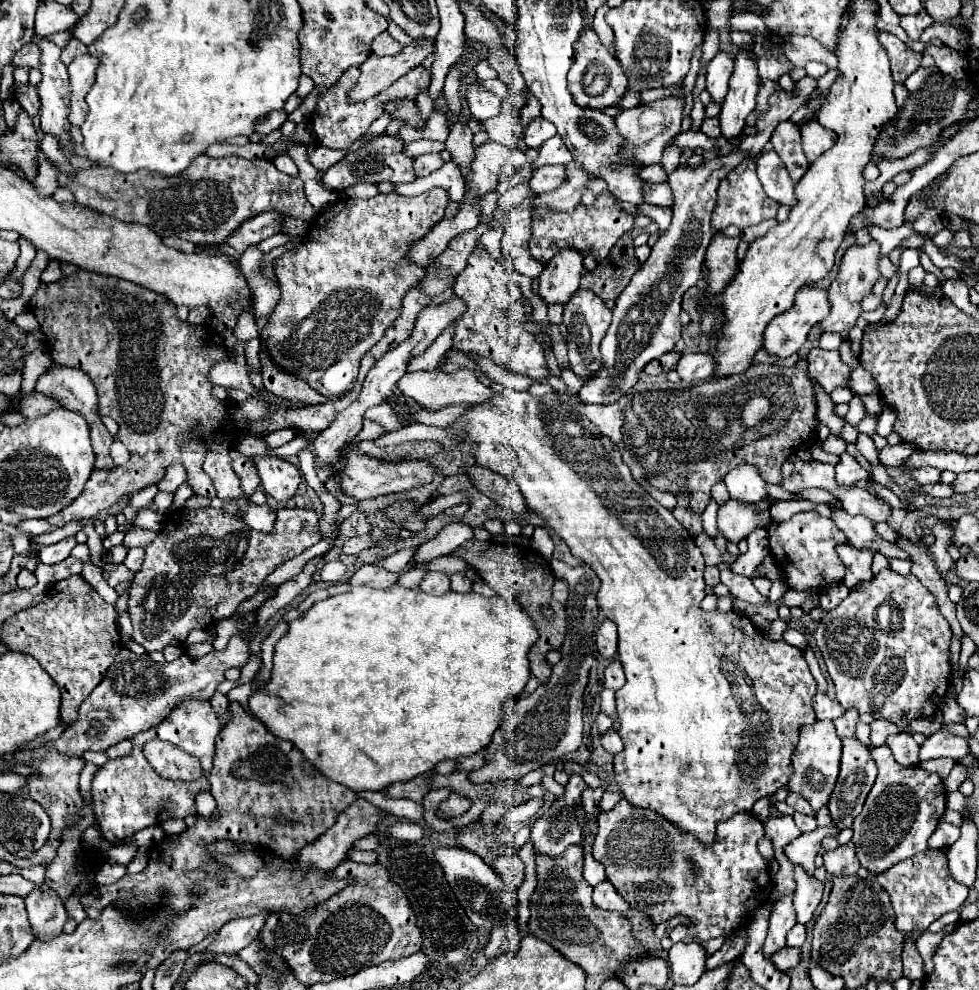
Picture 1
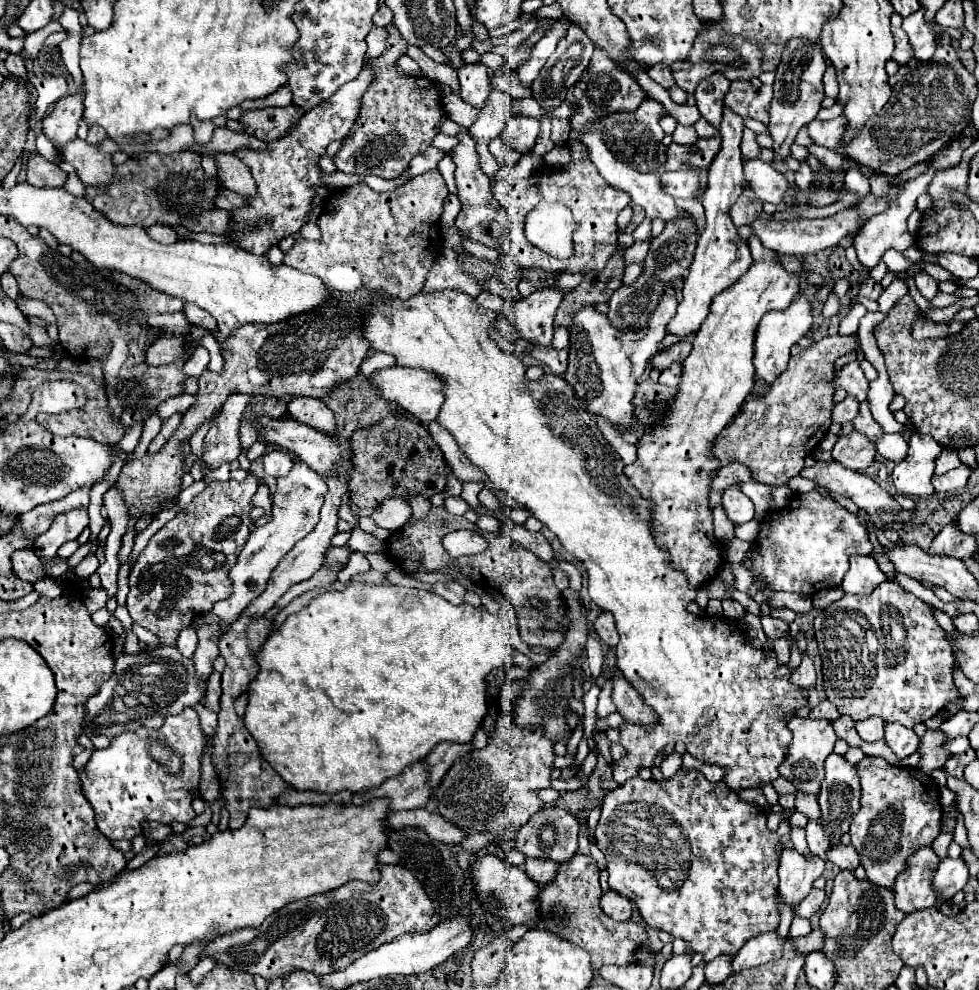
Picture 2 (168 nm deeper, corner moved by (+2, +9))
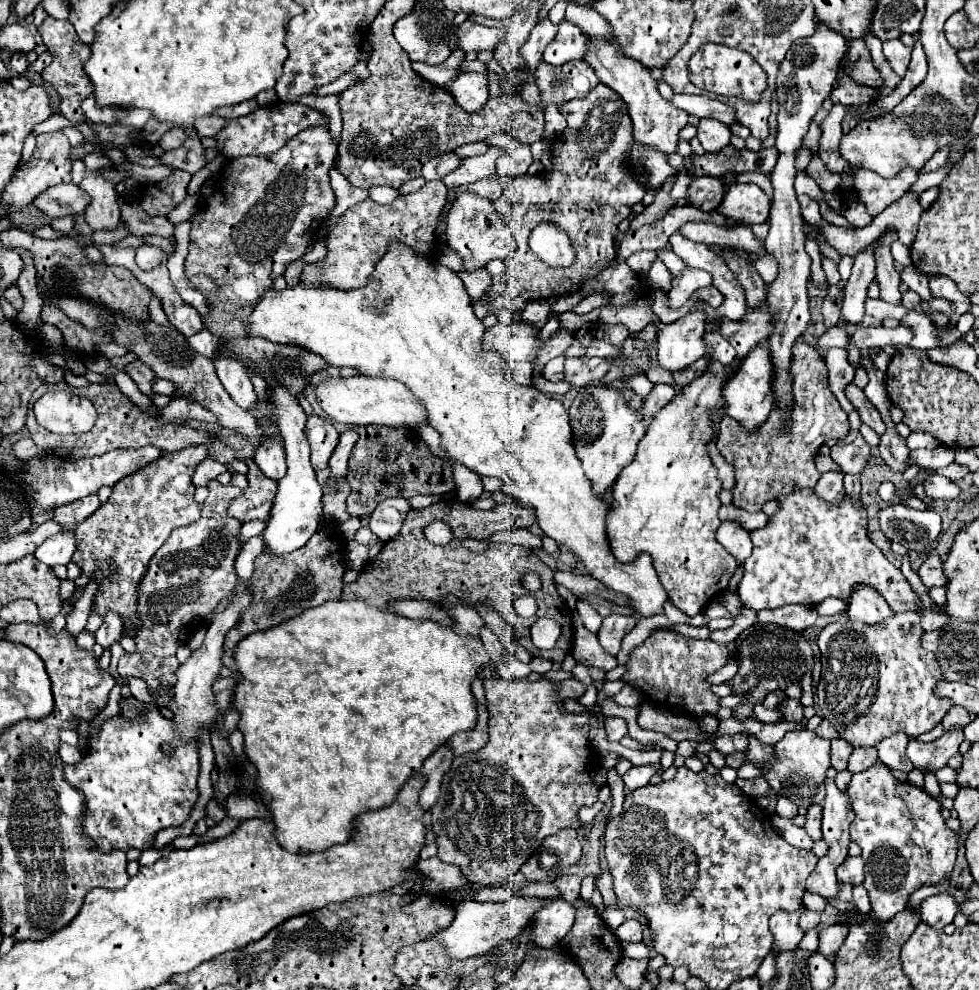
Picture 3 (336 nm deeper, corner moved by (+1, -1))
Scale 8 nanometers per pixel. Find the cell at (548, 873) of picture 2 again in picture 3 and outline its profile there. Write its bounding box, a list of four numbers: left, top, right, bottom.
[555,875,581,903]

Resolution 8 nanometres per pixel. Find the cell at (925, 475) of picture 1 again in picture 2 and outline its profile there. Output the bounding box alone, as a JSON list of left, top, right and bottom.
[936,449,962,473]

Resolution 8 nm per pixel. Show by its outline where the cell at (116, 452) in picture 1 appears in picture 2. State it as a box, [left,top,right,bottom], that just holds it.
[118,425,144,451]

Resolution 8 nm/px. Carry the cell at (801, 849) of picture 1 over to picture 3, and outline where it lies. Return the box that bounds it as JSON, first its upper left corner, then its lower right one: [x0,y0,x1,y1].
[769,909,803,951]

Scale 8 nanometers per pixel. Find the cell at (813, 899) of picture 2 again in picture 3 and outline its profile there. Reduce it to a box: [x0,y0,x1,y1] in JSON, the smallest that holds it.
[801,909,821,931]

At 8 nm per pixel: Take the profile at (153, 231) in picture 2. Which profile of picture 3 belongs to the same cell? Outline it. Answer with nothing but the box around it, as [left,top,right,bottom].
[135,245,165,271]

